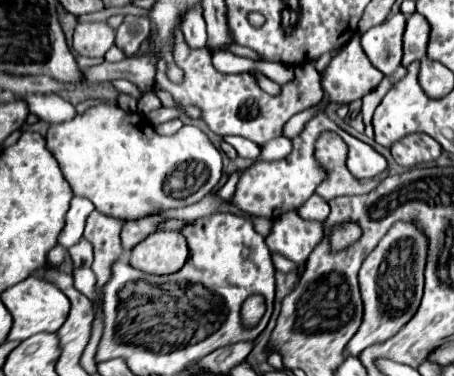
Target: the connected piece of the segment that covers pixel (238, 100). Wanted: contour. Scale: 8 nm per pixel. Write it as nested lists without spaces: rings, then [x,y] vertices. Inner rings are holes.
[[[180,28],[174,30],[174,60],[184,70],[184,82],[172,84],[166,78],[166,64],[160,58],[156,62],[156,78],[154,84],[160,90],[166,90],[178,104],[182,106],[196,106],[202,112],[204,122],[208,128],[220,136],[242,136],[258,146],[264,146],[266,142],[282,136],[282,126],[298,112],[306,110],[306,102],[320,102],[322,100],[322,86],[320,86],[320,74],[312,64],[298,66],[296,80],[284,84],[280,96],[270,96],[262,92],[258,86],[258,80],[250,72],[242,74],[222,74],[212,66],[212,52],[208,48],[190,48],[184,40],[184,34]],[[298,90],[306,90],[306,102],[298,98]]]

